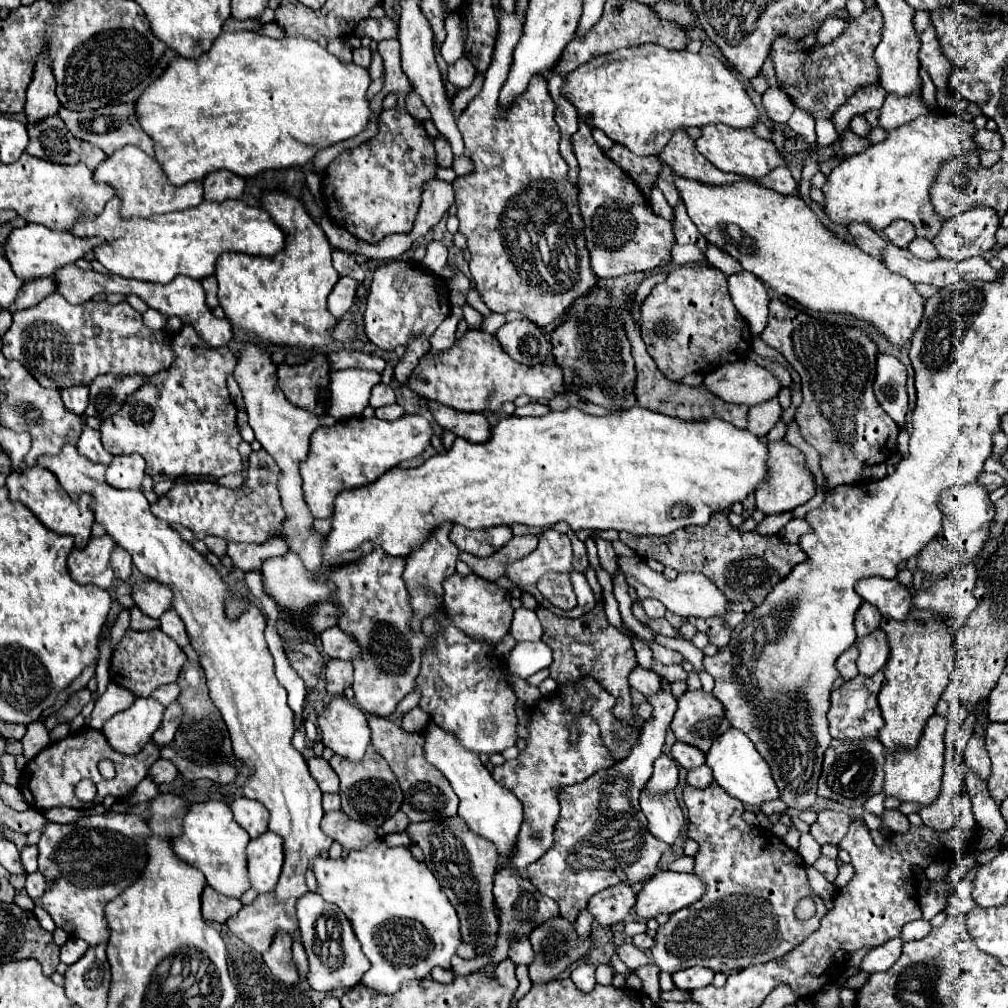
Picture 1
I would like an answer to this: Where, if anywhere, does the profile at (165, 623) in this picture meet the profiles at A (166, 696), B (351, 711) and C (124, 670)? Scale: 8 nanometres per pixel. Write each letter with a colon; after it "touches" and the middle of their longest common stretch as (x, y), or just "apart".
A: apart
B: apart
C: touches (170, 637)

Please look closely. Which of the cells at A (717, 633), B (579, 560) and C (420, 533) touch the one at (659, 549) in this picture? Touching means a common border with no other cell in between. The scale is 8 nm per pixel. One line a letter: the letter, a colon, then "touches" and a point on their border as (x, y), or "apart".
A: touches (743, 601)
B: apart
C: touches (675, 529)

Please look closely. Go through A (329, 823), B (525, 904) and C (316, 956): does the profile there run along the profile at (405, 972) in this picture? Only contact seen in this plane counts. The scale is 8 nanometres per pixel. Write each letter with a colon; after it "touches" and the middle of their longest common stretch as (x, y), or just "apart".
A: touches (366, 846)
B: touches (451, 961)
C: touches (352, 931)

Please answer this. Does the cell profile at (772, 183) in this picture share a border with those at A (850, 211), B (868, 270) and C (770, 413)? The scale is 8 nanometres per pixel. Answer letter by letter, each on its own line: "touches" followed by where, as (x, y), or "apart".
A: apart
B: touches (774, 190)
C: apart

